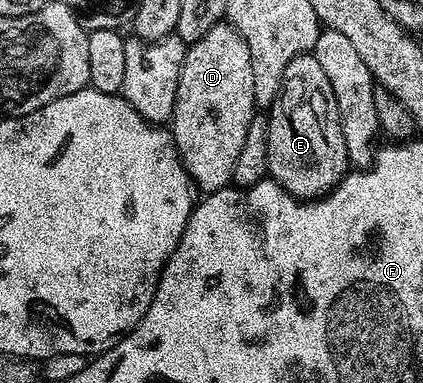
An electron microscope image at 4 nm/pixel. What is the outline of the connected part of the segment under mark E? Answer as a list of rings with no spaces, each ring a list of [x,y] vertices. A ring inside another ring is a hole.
[[[311,53],[290,59],[267,119],[268,177],[295,197],[327,197],[349,172],[350,162],[346,139],[342,135],[340,112],[334,99],[334,87],[330,87],[326,71],[322,71],[318,59]]]

